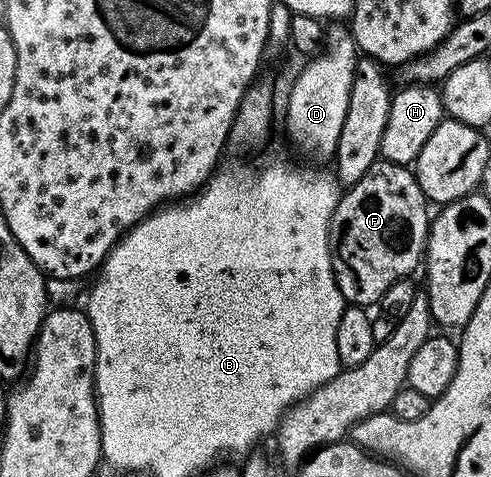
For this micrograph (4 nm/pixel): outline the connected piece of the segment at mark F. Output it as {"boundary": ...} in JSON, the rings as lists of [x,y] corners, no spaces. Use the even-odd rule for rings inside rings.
{"boundary":[[[378,159],[372,166],[368,166],[364,178],[360,178],[360,182],[356,182],[352,187],[345,189],[339,195],[338,204],[334,207],[334,213],[330,219],[330,261],[332,262],[332,270],[334,271],[334,280],[338,284],[338,289],[342,295],[343,301],[350,306],[371,306],[377,305],[381,301],[384,290],[388,290],[388,286],[392,286],[392,282],[404,280],[413,277],[414,271],[419,271],[420,265],[424,260],[426,250],[426,233],[430,226],[431,217],[426,216],[426,208],[428,209],[428,201],[422,188],[418,185],[418,177],[414,174],[413,167],[405,164],[397,164],[396,162],[388,162],[384,159]]]}

